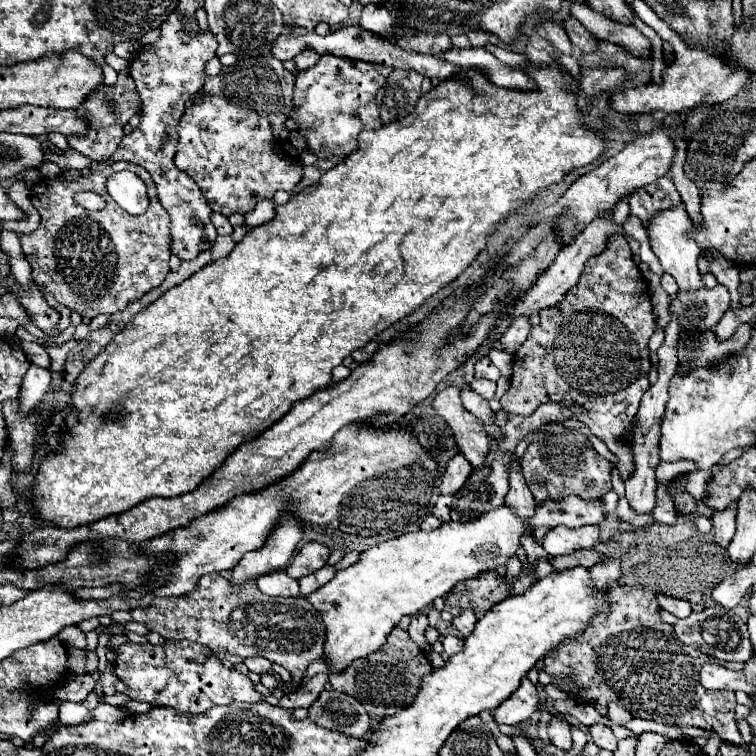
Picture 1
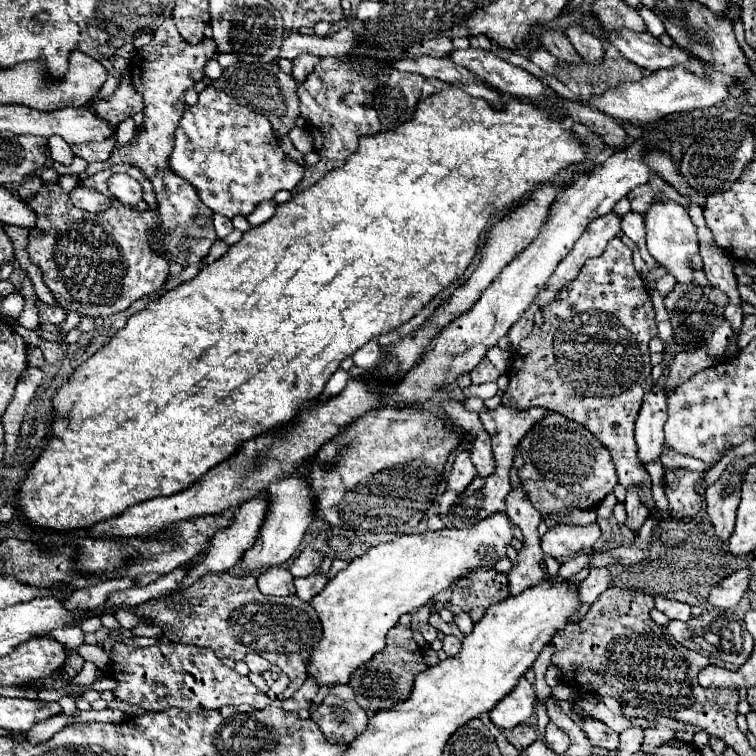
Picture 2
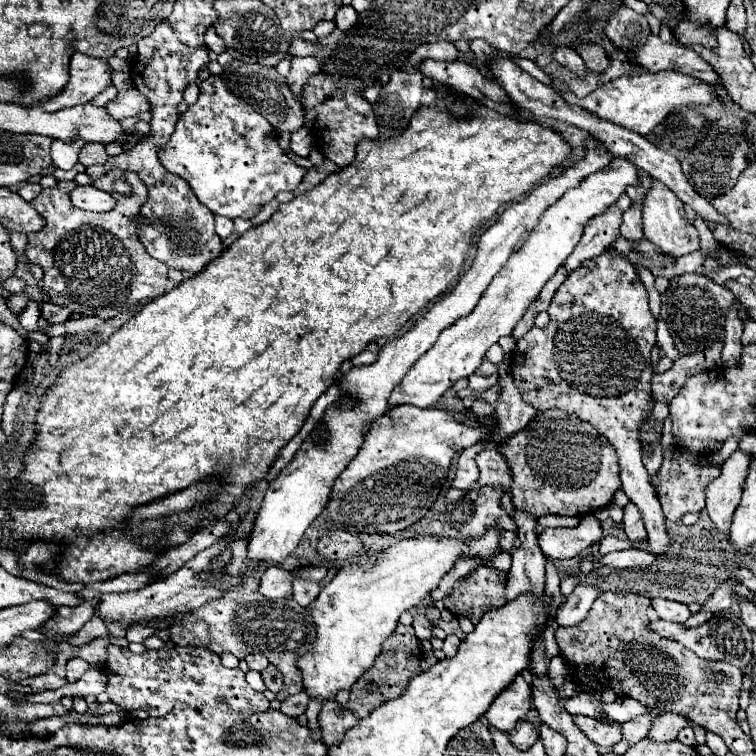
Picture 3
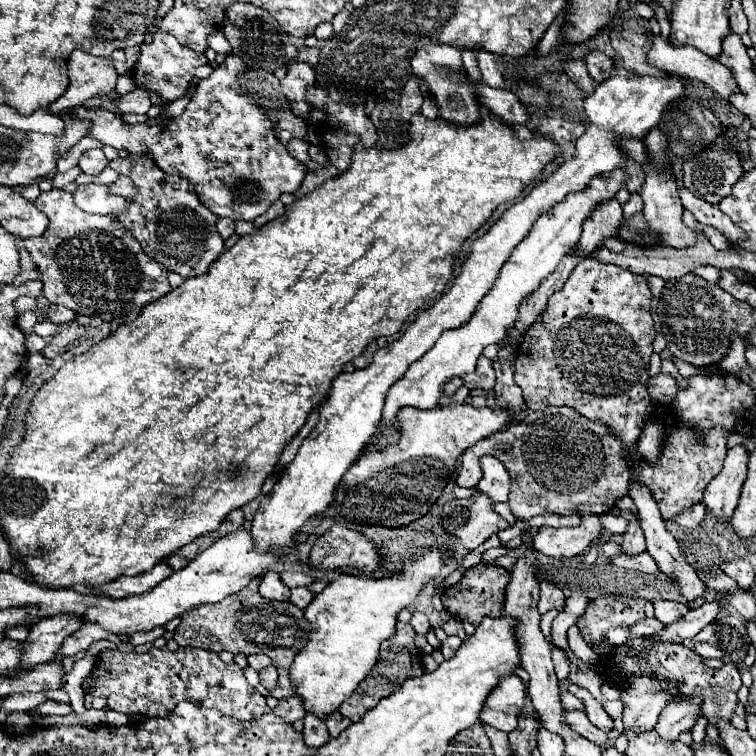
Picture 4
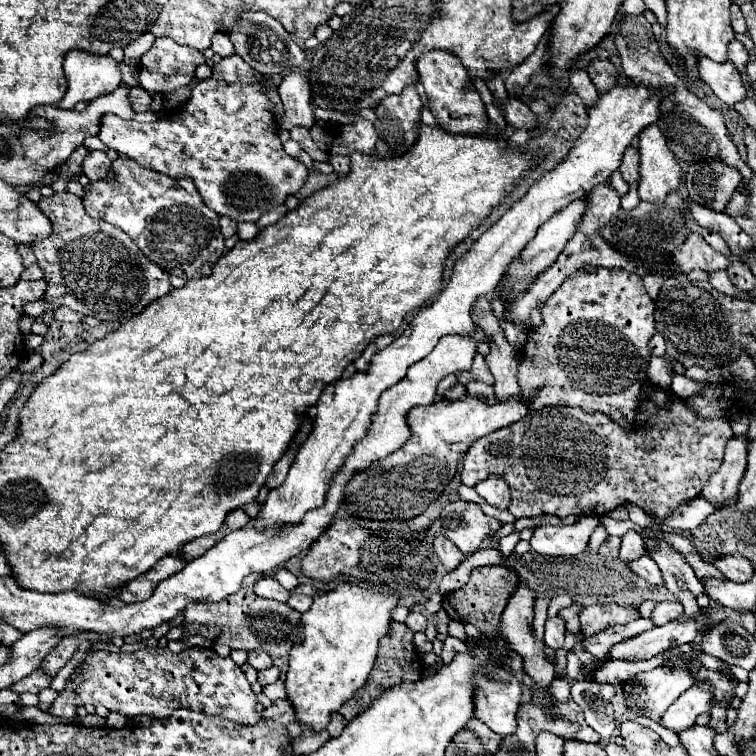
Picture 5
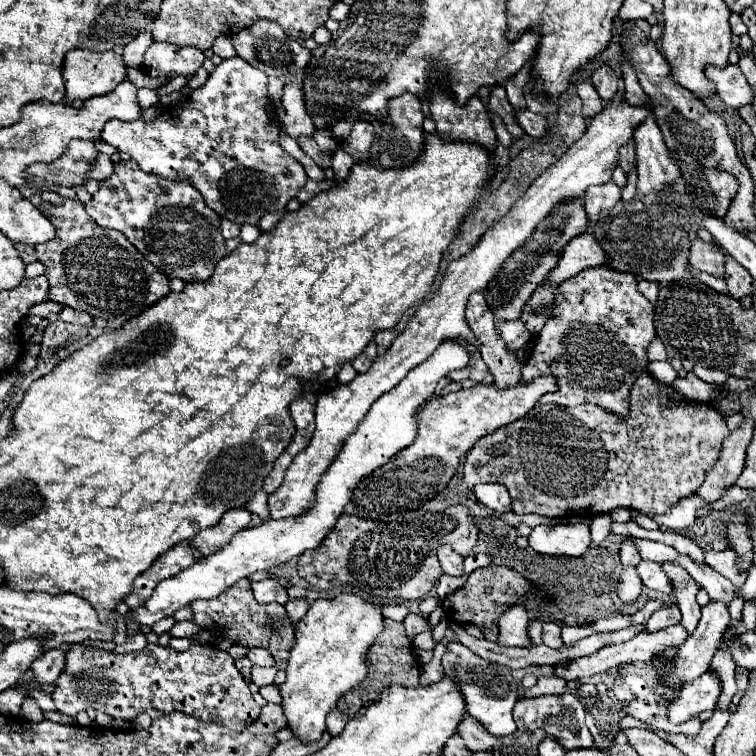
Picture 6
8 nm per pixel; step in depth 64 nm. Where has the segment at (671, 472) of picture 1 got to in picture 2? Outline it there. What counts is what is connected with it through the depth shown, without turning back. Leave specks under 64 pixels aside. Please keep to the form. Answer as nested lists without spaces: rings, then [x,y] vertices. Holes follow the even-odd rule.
[[[664,448],[660,460],[664,464],[664,468],[688,468],[688,470],[706,470],[706,468],[712,468],[716,466],[716,462],[720,462],[722,456],[718,456],[712,464],[704,464],[702,460],[696,460],[696,458],[690,458],[690,456],[682,456],[682,454],[676,454],[676,452],[668,452],[668,448]]]

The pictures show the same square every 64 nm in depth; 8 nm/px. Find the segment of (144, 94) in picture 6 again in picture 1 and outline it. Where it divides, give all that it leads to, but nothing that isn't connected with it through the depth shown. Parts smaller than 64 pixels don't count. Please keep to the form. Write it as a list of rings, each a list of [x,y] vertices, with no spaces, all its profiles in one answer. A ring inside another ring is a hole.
[[[120,72],[118,74],[118,82],[114,86],[106,86],[106,84],[100,84],[90,96],[88,100],[76,110],[80,116],[86,116],[88,122],[90,122],[90,128],[88,128],[88,136],[84,138],[78,138],[78,136],[70,136],[68,138],[68,144],[72,150],[78,150],[80,154],[88,156],[90,160],[96,160],[96,162],[102,162],[102,160],[108,160],[112,156],[112,152],[118,148],[120,140],[122,140],[122,126],[134,116],[140,112],[140,96],[136,92],[136,84],[132,80],[132,76],[128,72]]]

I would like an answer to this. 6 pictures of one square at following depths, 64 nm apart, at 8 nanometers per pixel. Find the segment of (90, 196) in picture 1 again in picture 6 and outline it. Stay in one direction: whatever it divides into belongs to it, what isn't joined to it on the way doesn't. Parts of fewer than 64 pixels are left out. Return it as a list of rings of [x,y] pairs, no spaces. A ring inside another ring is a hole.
[[[118,162],[118,164],[114,164],[114,174],[108,180],[104,180],[102,184],[104,185],[94,194],[94,198],[84,205],[86,212],[102,228],[120,230],[136,246],[136,250],[142,256],[146,256],[168,278],[180,278],[184,282],[208,280],[208,276],[212,276],[218,260],[228,254],[226,242],[220,234],[220,216],[204,204],[204,198],[200,196],[200,192],[196,188],[192,188],[188,182],[164,180],[160,176],[142,172],[134,164]]]

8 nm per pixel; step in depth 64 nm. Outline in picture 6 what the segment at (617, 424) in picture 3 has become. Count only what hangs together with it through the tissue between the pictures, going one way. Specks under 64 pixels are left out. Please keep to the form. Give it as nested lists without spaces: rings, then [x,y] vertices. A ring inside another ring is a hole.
[[[586,268],[584,272],[568,278],[560,284],[560,296],[556,308],[546,320],[540,334],[534,338],[532,354],[524,360],[522,382],[530,382],[536,376],[552,374],[558,378],[558,392],[540,398],[540,404],[558,404],[573,407],[578,404],[596,404],[618,416],[628,414],[630,388],[648,366],[646,348],[656,338],[654,330],[654,306],[638,292],[638,280],[632,274],[620,274],[612,268]],[[662,564],[664,572],[668,574],[668,578],[674,584],[674,596],[676,596],[676,604],[682,612],[682,626],[686,628],[688,636],[692,636],[692,632],[696,630],[696,624],[700,620],[700,606],[696,602],[696,594],[698,594],[698,584],[692,580],[692,576],[688,576],[688,572],[680,566],[674,564]]]

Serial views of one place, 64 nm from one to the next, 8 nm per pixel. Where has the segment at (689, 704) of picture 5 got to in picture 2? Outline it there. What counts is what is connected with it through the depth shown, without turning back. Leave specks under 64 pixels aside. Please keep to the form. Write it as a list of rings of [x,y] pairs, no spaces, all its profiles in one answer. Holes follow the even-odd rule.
[[[654,724],[654,726],[646,728],[644,730],[644,742],[642,742],[644,752],[652,752],[654,748],[658,748],[664,742],[672,740],[674,734],[676,734],[674,728],[668,728],[668,726],[662,726],[662,724]]]

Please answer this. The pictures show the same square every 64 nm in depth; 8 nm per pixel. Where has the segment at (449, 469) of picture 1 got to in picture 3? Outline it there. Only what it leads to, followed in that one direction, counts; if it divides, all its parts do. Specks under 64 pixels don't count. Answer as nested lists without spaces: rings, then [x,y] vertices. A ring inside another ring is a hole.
[[[478,442],[466,450],[462,450],[460,454],[460,460],[458,460],[458,472],[456,472],[456,478],[452,482],[454,488],[460,488],[460,490],[470,490],[474,488],[474,484],[478,482],[478,468],[476,468],[476,462],[474,462],[474,456],[484,450],[484,444]]]

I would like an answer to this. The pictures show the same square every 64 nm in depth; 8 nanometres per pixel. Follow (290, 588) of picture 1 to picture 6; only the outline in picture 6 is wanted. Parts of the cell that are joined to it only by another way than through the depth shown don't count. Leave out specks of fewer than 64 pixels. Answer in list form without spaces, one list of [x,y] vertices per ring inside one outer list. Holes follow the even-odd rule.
[[[266,578],[266,580],[260,580],[260,582],[252,582],[252,592],[254,592],[254,598],[260,604],[270,604],[270,602],[286,604],[288,602],[286,590],[272,578]]]

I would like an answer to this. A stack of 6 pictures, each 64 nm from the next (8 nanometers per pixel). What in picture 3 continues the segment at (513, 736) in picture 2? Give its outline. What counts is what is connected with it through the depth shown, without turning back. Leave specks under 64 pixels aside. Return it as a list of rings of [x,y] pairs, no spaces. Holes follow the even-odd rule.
[[[522,720],[520,724],[516,724],[516,728],[510,732],[510,742],[518,750],[528,750],[536,742],[536,728],[532,726],[532,722]]]

